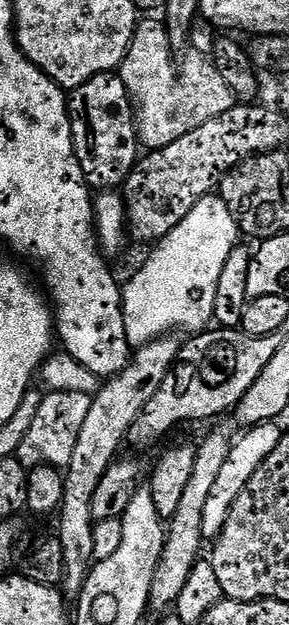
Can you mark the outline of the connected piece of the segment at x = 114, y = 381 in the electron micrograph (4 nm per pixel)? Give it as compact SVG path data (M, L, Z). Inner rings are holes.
M163 338L145 344L131 355L130 365L119 376L109 377L90 401L88 419L80 429L80 442L76 442L72 462L64 472L66 489L62 507L56 516L56 535L64 550L64 574L60 588L67 597L81 597L82 588L86 585L90 569L95 563L92 538L96 522L92 518L92 494L96 494L100 478L104 478L104 474L119 455L118 447L127 443L130 427L137 422L138 415L146 409L156 390L160 390L166 375L179 360L180 344L174 338Z

